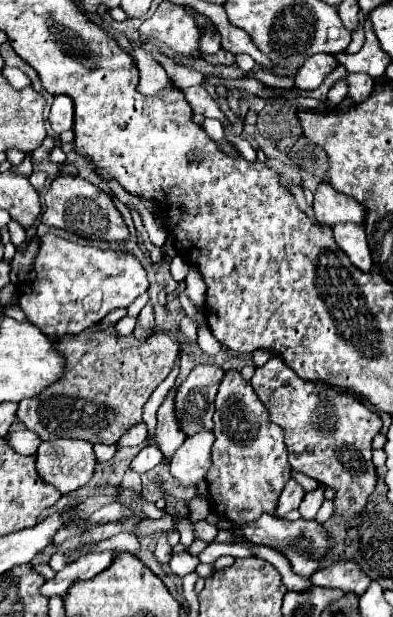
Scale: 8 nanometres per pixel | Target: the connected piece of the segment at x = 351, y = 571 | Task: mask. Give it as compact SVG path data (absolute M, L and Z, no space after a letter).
M339 559L331 567L315 571L311 581L319 587L337 587L341 591L353 591L357 595L363 595L371 583L369 575L365 575L353 559Z

